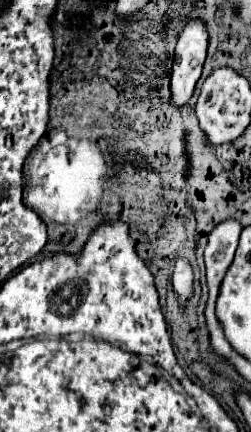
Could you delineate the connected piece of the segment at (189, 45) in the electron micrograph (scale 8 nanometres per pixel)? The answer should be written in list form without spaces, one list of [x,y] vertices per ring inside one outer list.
[[[192,18],[184,24],[176,52],[174,52],[174,72],[172,72],[172,104],[182,108],[202,74],[202,64],[208,48],[208,30],[206,24],[198,18]]]

